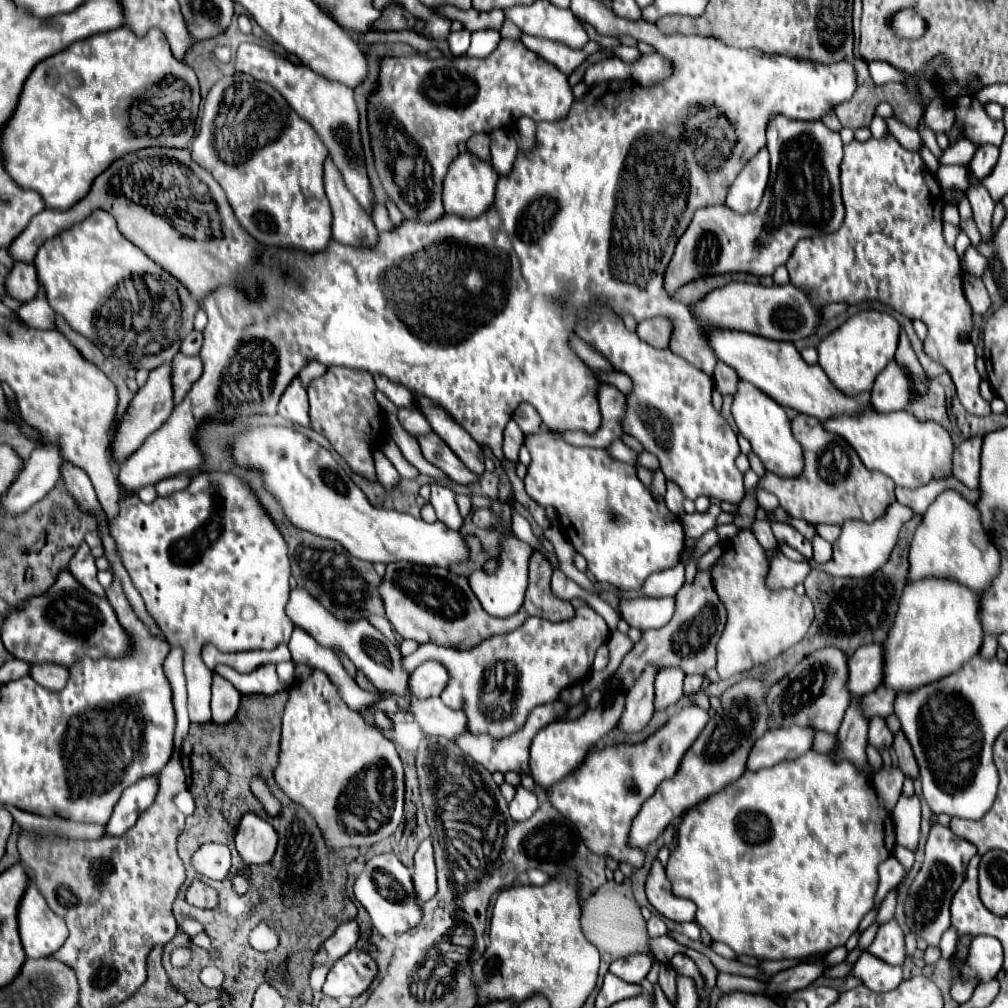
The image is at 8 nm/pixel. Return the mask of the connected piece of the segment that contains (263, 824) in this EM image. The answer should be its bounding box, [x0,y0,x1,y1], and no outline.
[234,813,277,865]

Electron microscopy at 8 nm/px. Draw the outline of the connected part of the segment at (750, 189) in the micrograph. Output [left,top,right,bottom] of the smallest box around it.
[725,148,769,214]

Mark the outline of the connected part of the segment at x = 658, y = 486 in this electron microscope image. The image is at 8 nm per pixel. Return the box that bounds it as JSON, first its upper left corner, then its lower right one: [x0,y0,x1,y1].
[650,469,666,498]

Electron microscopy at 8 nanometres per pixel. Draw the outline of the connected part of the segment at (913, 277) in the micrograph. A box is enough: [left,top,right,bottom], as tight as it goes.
[787,134,989,416]

